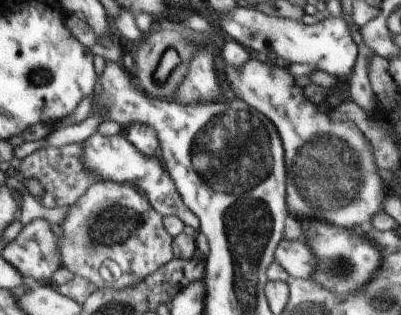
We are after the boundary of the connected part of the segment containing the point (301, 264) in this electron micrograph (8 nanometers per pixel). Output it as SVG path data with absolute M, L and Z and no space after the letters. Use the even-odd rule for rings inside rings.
M282 239L276 248L276 262L289 276L310 279L318 268L318 260L310 246L301 240Z

